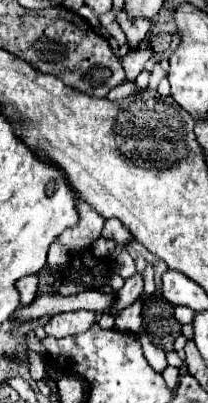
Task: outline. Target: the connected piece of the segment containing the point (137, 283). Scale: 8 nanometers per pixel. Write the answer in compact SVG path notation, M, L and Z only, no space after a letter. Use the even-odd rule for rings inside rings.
M135 274L133 278L125 280L125 286L121 290L117 290L117 298L115 298L113 306L107 310L107 314L111 314L113 318L117 318L117 314L123 308L127 308L133 302L137 302L137 298L139 298L141 292L143 292L143 276L141 274Z

